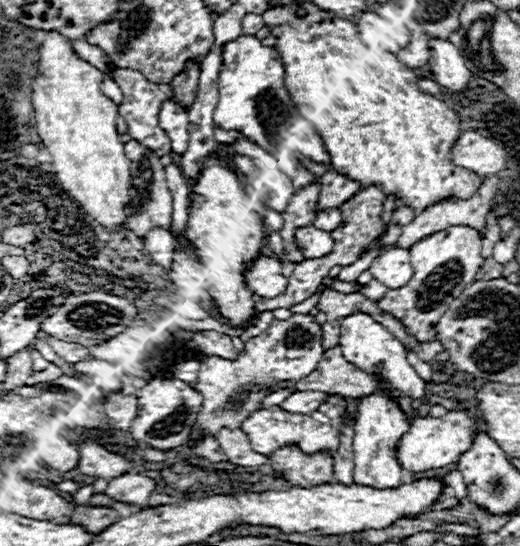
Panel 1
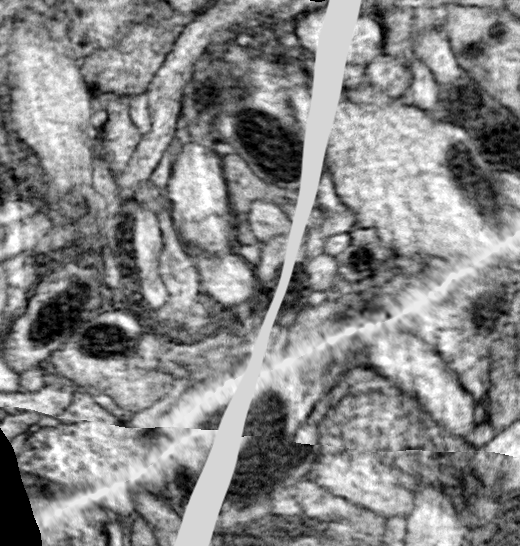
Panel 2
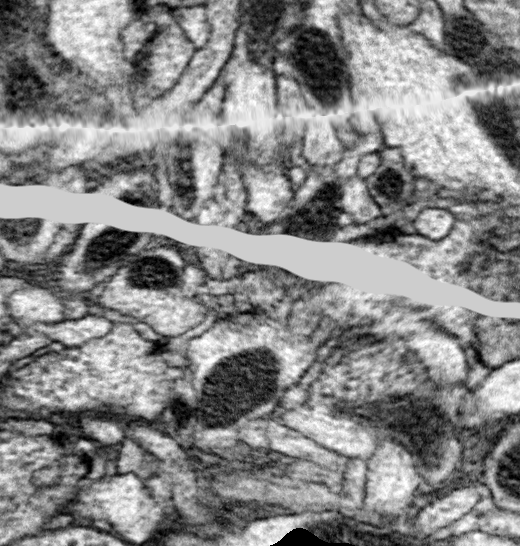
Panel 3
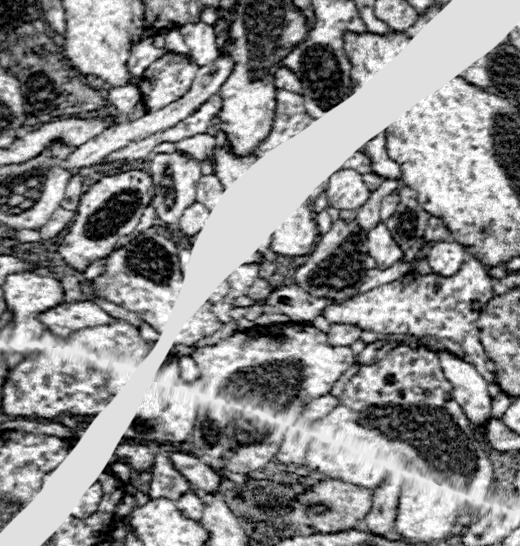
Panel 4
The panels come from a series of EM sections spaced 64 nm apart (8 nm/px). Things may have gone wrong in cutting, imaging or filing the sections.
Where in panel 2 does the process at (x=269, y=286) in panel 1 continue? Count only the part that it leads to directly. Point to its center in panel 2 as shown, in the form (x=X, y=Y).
(x=228, y=280)

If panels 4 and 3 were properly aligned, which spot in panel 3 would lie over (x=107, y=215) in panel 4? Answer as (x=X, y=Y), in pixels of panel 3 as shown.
(x=113, y=237)

